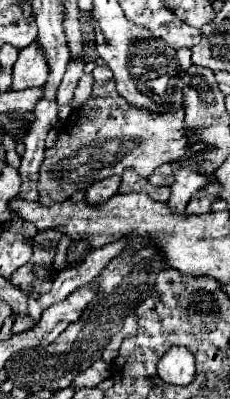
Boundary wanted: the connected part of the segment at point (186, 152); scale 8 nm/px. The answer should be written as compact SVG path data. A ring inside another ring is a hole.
M108 65L94 69L94 91L86 105L82 105L58 133L54 151L48 151L40 165L38 195L42 205L52 205L72 197L78 189L88 189L92 183L122 175L124 169L134 169L138 175L148 177L156 167L174 163L206 149L202 143L192 143L188 125L184 125L184 109L172 113L150 113L124 101L116 91L116 83ZM58 143L66 143L64 149Z

